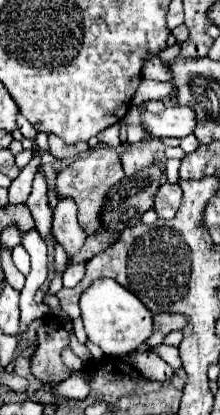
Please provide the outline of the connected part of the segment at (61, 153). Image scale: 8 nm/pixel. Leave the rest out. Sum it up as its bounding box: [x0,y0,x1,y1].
[49,134,89,160]

